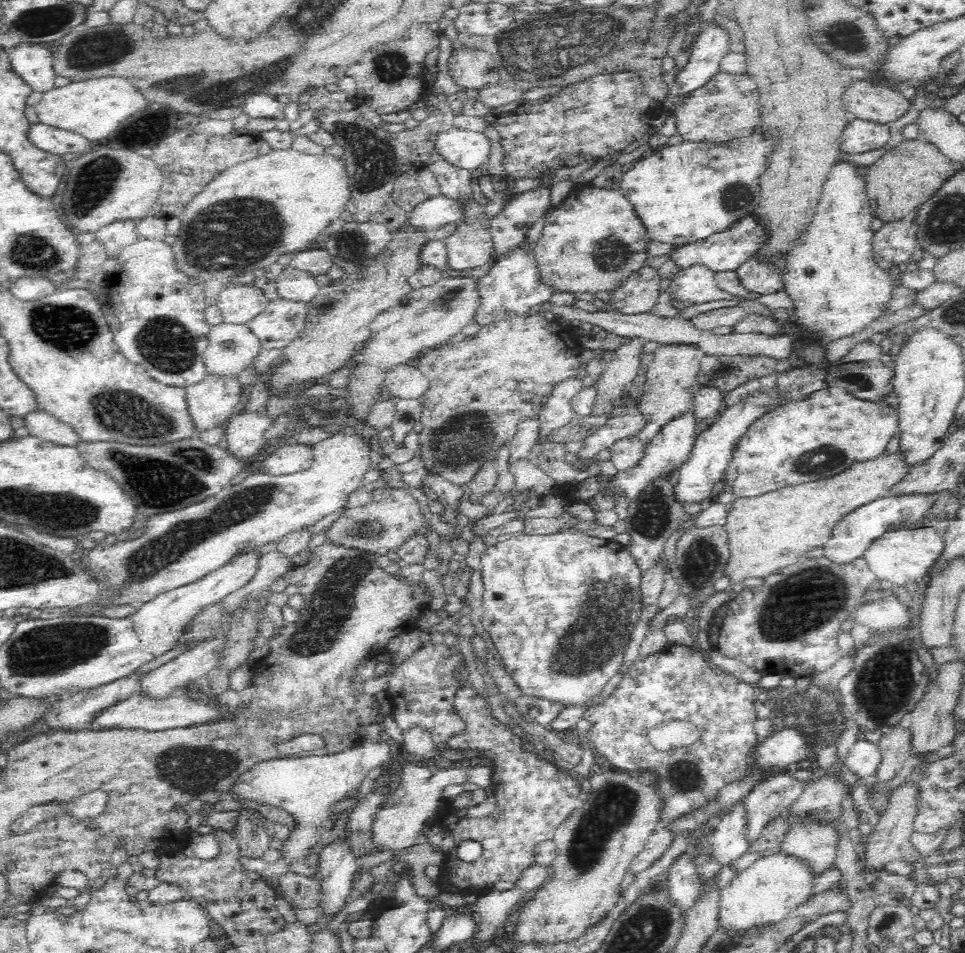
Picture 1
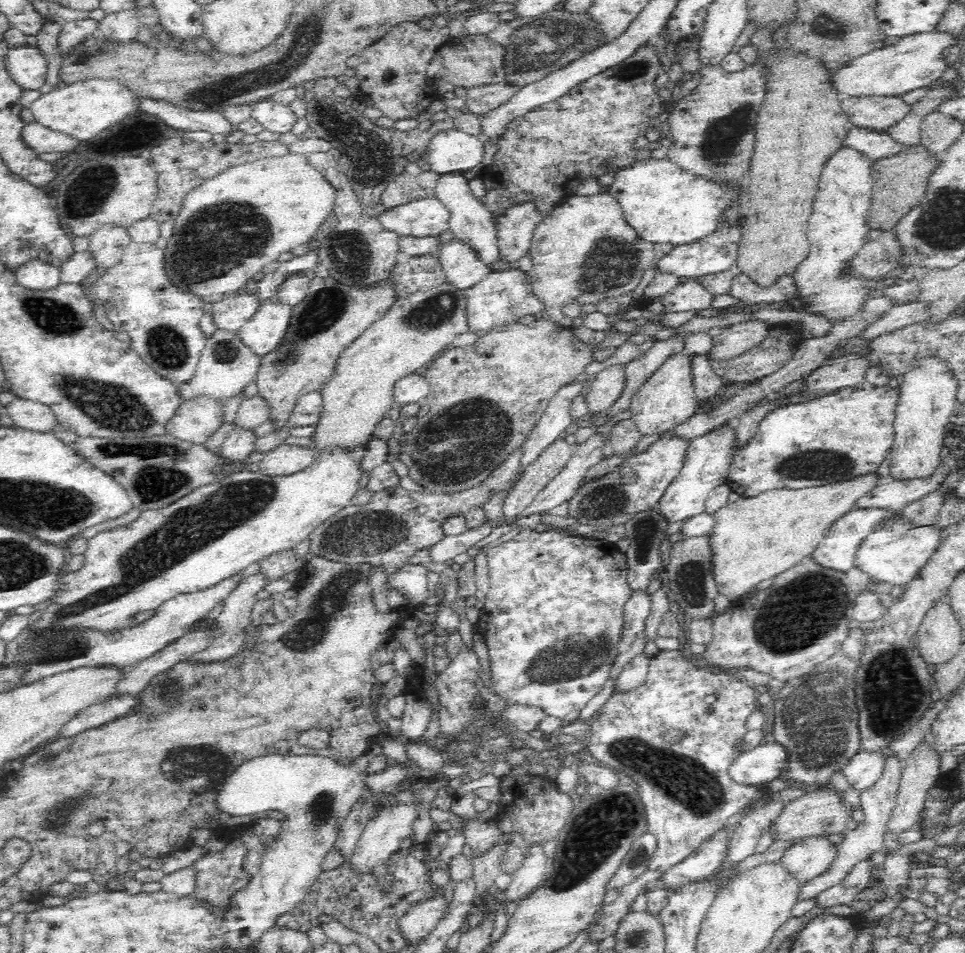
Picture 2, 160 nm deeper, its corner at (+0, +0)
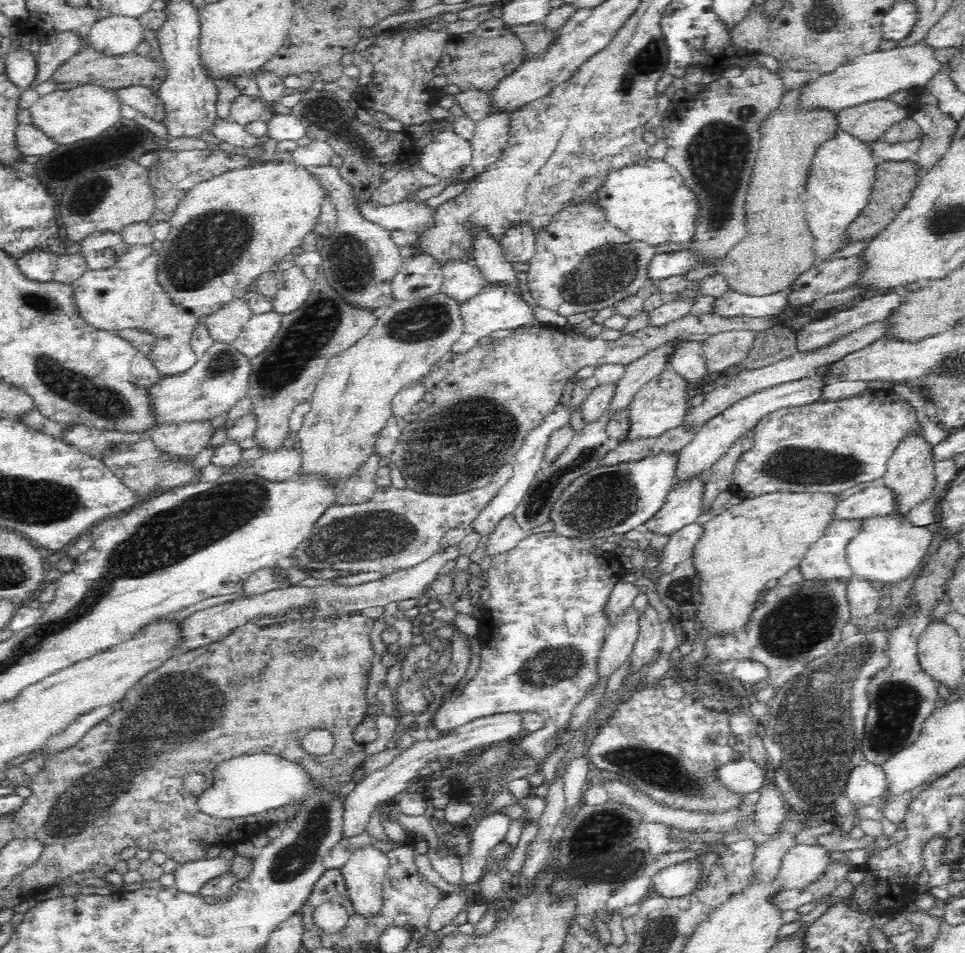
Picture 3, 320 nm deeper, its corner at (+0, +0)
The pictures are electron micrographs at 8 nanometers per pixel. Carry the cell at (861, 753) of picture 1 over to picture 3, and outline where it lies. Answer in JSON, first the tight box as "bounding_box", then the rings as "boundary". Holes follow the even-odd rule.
{"bounding_box":[844,760,888,809],"boundary":[[[863,760],[860,766],[852,768],[848,774],[844,794],[856,809],[872,805],[888,787],[884,768]]]}

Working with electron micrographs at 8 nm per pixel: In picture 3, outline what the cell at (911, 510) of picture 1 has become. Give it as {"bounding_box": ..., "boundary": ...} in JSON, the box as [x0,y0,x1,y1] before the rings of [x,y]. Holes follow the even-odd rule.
{"bounding_box":[798,519,864,579],"boundary":[[[834,519],[825,533],[811,546],[798,568],[807,579],[844,578],[853,576],[846,556],[846,546],[862,532],[864,519]]]}

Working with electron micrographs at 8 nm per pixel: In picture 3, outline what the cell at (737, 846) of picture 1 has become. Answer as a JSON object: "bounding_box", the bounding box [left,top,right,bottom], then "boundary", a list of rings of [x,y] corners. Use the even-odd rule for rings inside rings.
{"bounding_box":[651,860,704,898],"boundary":[[[700,860],[682,861],[659,870],[651,878],[651,891],[658,892],[666,898],[680,898],[694,892],[704,872]]]}

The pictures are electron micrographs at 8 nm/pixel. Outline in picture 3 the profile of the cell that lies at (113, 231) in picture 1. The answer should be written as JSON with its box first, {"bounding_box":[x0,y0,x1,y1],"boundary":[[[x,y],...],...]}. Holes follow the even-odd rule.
{"bounding_box":[79,230,130,270],"boundary":[[[110,230],[92,232],[80,243],[79,253],[86,258],[87,268],[90,270],[114,266],[130,247],[123,241],[119,232]]]}

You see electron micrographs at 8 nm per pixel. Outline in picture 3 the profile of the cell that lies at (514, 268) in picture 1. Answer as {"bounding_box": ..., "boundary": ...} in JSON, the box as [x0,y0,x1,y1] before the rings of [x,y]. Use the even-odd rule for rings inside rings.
{"bounding_box":[452,283,535,355],"boundary":[[[488,283],[474,298],[461,304],[461,316],[465,325],[461,338],[453,345],[452,355],[468,351],[479,341],[499,330],[514,330],[526,324],[535,325],[534,310],[528,302],[524,302],[520,292],[514,286],[505,286],[500,283]]]}

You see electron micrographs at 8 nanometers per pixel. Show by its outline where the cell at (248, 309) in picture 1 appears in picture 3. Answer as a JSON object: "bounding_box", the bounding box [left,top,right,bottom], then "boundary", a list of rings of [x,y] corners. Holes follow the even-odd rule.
{"bounding_box":[205,298,252,343],"boundary":[[[246,298],[234,299],[224,304],[217,313],[208,315],[205,325],[214,342],[233,343],[249,322],[252,314]]]}

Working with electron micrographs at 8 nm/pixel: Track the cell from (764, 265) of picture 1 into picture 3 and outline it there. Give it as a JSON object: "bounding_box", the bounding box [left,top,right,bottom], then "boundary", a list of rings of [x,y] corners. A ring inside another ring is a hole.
{"bounding_box":[713,286,793,317],"boundary":[[[788,286],[784,290],[774,292],[774,295],[756,297],[729,288],[721,298],[715,300],[713,313],[722,314],[723,316],[777,317],[789,306],[789,295],[792,290],[793,287]]]}

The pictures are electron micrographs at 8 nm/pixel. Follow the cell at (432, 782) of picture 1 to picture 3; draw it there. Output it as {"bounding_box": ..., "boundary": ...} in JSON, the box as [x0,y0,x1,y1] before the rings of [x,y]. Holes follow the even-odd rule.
{"bounding_box":[340,844,388,918],"boundary":[[[366,844],[340,868],[357,914],[372,918],[382,908],[381,882],[388,867],[387,854],[373,844]]]}

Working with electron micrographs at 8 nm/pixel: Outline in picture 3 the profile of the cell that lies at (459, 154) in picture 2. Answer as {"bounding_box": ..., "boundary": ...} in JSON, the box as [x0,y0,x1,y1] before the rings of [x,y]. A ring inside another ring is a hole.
{"bounding_box":[418,129,472,179],"boundary":[[[446,129],[435,133],[433,140],[420,151],[418,164],[428,173],[435,174],[441,179],[453,178],[472,162],[472,152],[472,143],[468,139],[454,130]]]}

